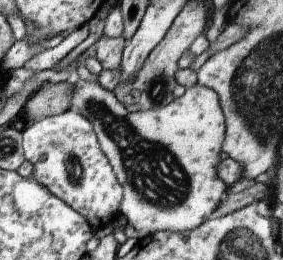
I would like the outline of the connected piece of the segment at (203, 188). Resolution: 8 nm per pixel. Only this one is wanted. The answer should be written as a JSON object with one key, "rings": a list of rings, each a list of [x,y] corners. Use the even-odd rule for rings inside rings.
{"rings":[[[77,77],[72,81],[71,106],[78,107],[78,113],[91,121],[99,146],[123,187],[120,213],[126,217],[127,225],[134,227],[139,239],[162,230],[191,230],[206,221],[228,188],[219,178],[217,170],[223,158],[222,146],[226,137],[225,115],[219,95],[212,88],[196,84],[164,107],[145,112],[128,112],[114,92],[105,90],[98,81],[87,82]]]}

